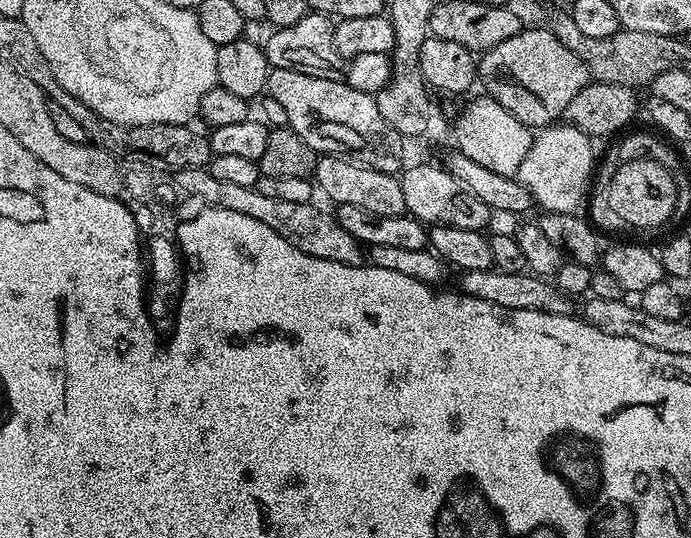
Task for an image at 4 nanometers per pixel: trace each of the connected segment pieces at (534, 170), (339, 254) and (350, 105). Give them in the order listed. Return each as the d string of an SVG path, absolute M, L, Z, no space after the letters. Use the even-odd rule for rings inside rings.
M556 122L535 133L530 154L518 166L515 178L530 190L533 201L541 204L544 212L558 214L579 213L580 203L588 192L588 183L592 180L592 144L593 137L578 130L567 122Z
M207 167L202 168L182 168L175 173L174 188L177 193L189 192L192 196L201 196L208 206L235 210L238 214L247 214L250 218L258 218L265 226L270 226L270 230L275 230L277 234L282 234L290 246L298 246L306 254L314 258L326 258L330 262L342 262L343 264L358 264L362 260L362 245L355 240L336 221L335 215L331 211L323 212L316 208L315 203L303 204L302 202L285 202L279 198L269 198L267 194L262 194L255 188L237 186L231 182L218 182L208 173Z
M277 68L271 69L268 73L266 92L286 109L288 127L295 130L298 138L302 138L302 142L306 142L306 146L310 146L317 154L345 156L347 160L365 164L367 168L393 174L399 173L405 167L405 137L400 136L398 130L394 130L390 122L386 122L386 118L382 118L375 96L362 94L362 90L354 90L354 86L350 86L344 80L314 78L310 74L298 74L294 70L278 70Z

